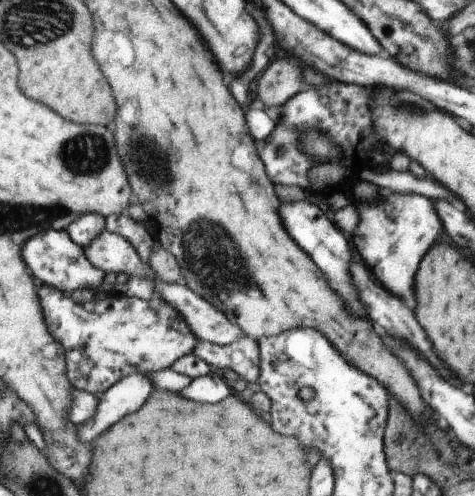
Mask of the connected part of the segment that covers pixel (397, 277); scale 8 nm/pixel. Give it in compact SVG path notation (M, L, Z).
M389 194L385 202L379 206L357 206L361 222L353 232L353 246L363 258L363 262L377 274L377 280L385 284L385 288L401 298L411 296L413 272L417 270L419 260L425 256L431 244L443 234L441 220L435 214L431 200L413 194Z

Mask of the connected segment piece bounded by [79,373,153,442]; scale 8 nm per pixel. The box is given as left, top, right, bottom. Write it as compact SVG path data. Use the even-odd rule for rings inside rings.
M131 374L127 378L121 378L109 394L101 394L101 406L97 406L97 414L89 418L89 422L79 424L81 426L81 442L93 440L97 434L101 434L107 426L117 422L123 414L135 412L149 396L151 392L151 380L147 374Z

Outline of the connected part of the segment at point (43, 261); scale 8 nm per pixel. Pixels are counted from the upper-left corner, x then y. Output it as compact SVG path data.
M46 228L29 238L25 246L21 246L21 258L29 274L33 278L41 280L47 287L60 290L63 294L71 295L74 290L83 288L97 288L103 278L103 270L93 265L89 258L84 254L84 250L74 243L68 231Z

